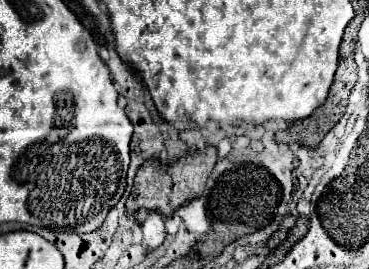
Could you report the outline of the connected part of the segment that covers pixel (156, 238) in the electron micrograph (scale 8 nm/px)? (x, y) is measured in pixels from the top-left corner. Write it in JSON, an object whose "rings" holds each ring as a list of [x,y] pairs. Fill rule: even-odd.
{"rings":[[[147,211],[143,225],[143,239],[149,249],[155,249],[165,239],[165,219],[159,211]]]}

